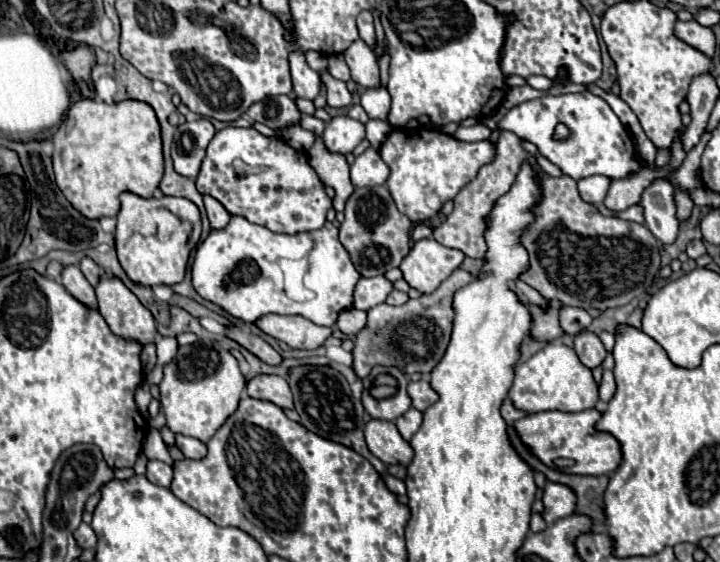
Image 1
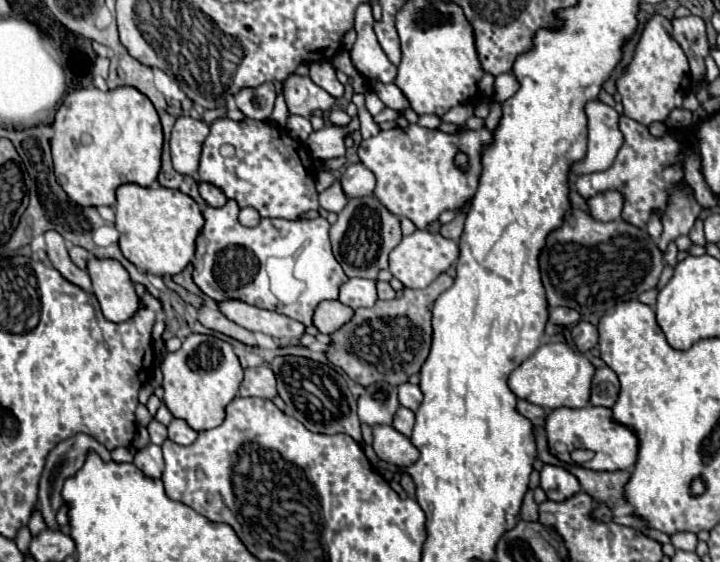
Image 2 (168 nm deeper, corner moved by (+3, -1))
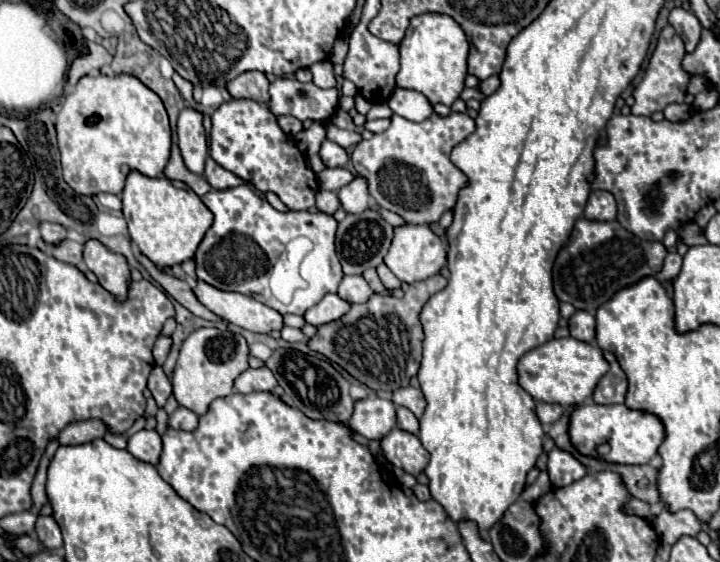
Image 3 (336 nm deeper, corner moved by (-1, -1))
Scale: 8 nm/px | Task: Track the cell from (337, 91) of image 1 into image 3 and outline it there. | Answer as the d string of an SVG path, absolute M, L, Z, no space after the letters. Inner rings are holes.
M329 60L323 62L315 62L315 66L309 68L313 72L313 82L319 88L333 88L337 84L335 74L333 74L333 64Z

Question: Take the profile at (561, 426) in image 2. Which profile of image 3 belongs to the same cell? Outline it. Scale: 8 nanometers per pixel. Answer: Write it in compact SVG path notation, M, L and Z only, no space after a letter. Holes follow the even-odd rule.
M585 404L577 406L569 418L569 438L571 444L583 454L583 456L597 456L595 446L609 444L611 452L605 456L611 464L647 464L651 458L657 456L657 448L665 438L663 424L657 416L647 412L629 410L625 404Z

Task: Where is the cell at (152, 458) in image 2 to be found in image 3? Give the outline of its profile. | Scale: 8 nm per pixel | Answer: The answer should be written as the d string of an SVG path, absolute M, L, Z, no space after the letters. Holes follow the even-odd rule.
M141 430L129 438L127 450L147 464L157 464L161 454L161 436L155 430Z

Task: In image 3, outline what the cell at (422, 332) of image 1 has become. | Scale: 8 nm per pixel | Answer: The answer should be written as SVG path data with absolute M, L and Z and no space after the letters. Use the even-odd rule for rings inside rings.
M437 274L423 282L411 284L403 298L373 294L365 304L353 304L343 318L319 326L317 334L309 342L309 348L323 354L331 362L337 362L355 380L369 386L371 390L393 392L403 388L419 372L425 338L423 326L419 322L421 308L445 286L447 278Z

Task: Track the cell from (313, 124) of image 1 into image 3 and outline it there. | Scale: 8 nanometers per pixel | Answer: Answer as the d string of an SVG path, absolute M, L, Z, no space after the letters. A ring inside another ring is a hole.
M277 116L277 122L279 122L281 130L283 130L287 136L297 136L299 132L303 132L303 122L297 120L297 118L291 118L291 116Z

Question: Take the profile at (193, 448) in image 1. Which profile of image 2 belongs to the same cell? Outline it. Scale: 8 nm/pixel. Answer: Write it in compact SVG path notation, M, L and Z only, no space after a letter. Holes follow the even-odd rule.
M173 418L167 428L169 428L169 438L181 446L189 446L197 438L197 432L181 418Z

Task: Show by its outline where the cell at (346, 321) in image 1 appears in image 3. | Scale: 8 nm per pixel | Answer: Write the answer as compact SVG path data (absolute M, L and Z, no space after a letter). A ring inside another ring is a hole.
M325 294L325 298L313 306L311 310L305 312L305 320L307 324L313 324L313 326L323 326L327 322L333 322L333 320L339 320L343 314L347 314L351 306L341 300L337 294Z

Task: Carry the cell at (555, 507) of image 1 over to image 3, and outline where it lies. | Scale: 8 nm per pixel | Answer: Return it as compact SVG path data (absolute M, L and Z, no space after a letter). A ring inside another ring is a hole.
M553 448L549 454L547 472L549 472L553 488L569 486L571 482L577 482L579 478L587 476L587 468L579 460L575 460L571 454L567 454L559 448Z

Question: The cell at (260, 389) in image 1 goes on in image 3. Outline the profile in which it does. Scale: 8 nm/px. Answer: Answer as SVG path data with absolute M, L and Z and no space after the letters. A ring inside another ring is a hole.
M261 366L257 370L249 368L235 380L235 390L241 394L249 394L251 390L271 392L275 386L277 386L277 380L267 366Z

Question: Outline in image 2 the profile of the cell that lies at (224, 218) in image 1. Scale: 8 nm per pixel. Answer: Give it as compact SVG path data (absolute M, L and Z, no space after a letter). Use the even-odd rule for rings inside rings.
M199 182L199 192L201 192L203 200L211 206L223 206L223 202L227 202L223 190L211 182Z

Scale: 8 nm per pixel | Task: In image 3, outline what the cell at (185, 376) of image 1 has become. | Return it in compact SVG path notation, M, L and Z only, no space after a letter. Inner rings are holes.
M199 328L191 332L181 346L171 378L173 396L179 406L189 408L197 416L203 416L215 398L229 396L233 392L235 378L247 368L247 342L243 336L219 328Z

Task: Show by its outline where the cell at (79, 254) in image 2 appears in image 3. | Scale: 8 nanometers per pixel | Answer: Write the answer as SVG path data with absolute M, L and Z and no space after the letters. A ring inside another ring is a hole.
M63 240L59 246L51 246L51 252L57 260L79 266L83 262L83 244L73 240Z

